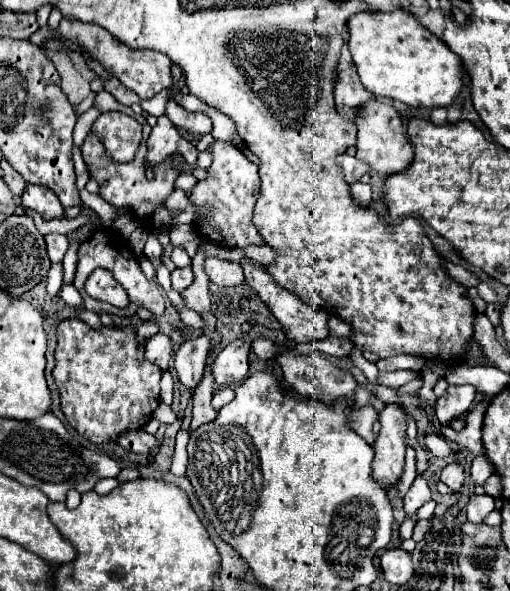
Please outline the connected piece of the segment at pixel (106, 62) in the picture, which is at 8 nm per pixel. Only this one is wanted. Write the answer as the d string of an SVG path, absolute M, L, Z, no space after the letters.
M62 18L58 32L64 38L70 40L78 40L80 44L84 44L86 54L94 56L98 62L102 62L104 68L108 68L126 88L134 90L140 98L152 98L158 92L162 92L164 88L172 86L172 74L170 74L170 66L172 62L162 56L160 52L150 52L150 50L134 50L134 48L126 48L126 44L118 42L108 30L96 26L96 24L84 24L78 20L70 20L70 18Z

